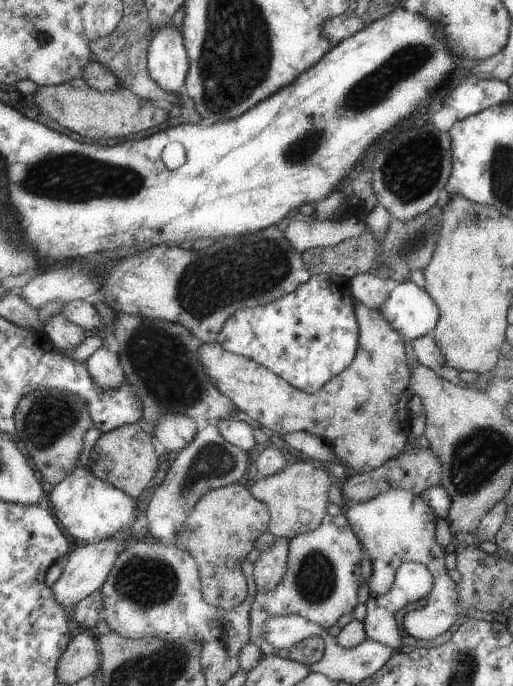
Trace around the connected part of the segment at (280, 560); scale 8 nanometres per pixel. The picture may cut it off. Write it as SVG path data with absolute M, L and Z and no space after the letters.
M275 537L275 542L269 550L262 552L254 562L253 576L255 577L256 590L268 593L277 586L284 575L286 554L289 540L283 537Z

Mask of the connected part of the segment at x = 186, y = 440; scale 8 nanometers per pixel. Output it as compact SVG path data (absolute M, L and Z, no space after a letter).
M165 413L155 422L154 438L163 451L179 452L192 442L196 435L195 421L191 417L175 413Z

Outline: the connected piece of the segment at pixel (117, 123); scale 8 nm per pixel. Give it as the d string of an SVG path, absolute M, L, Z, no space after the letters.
M71 84L42 86L33 94L34 102L45 114L67 130L88 136L93 140L105 138L137 137L138 132L149 132L149 128L169 128L165 111L150 106L127 87L119 86L114 91L100 91L93 87L81 90Z

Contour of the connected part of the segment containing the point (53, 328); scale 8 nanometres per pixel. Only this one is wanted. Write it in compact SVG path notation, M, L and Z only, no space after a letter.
M63 312L53 315L44 325L44 330L53 344L63 352L65 349L75 348L89 335L89 332L71 322Z

